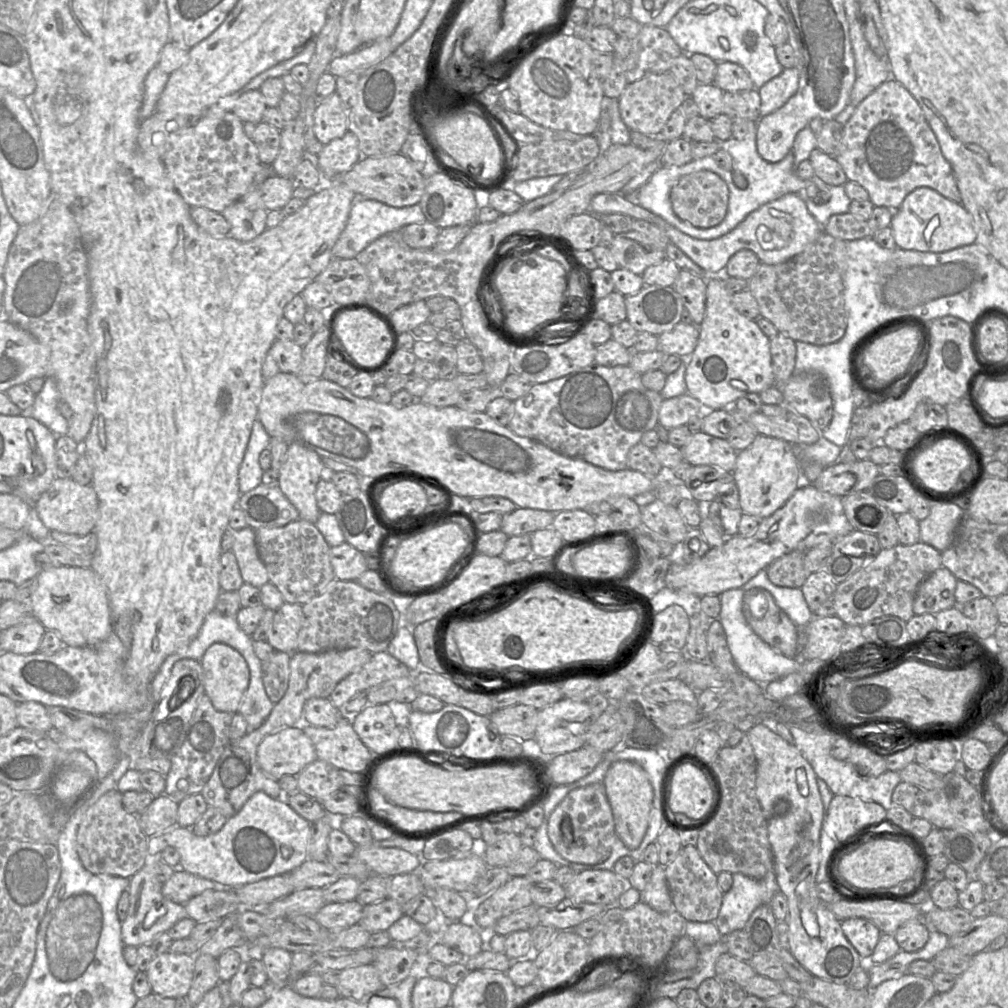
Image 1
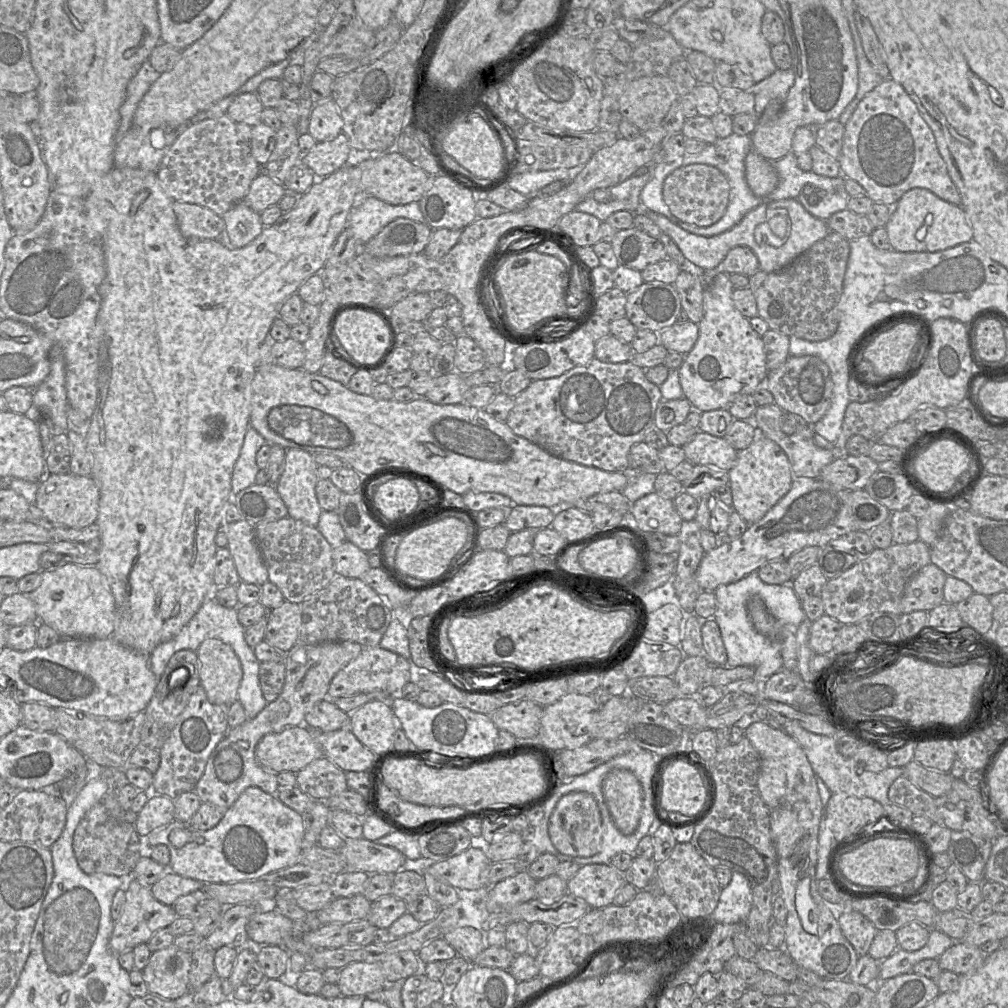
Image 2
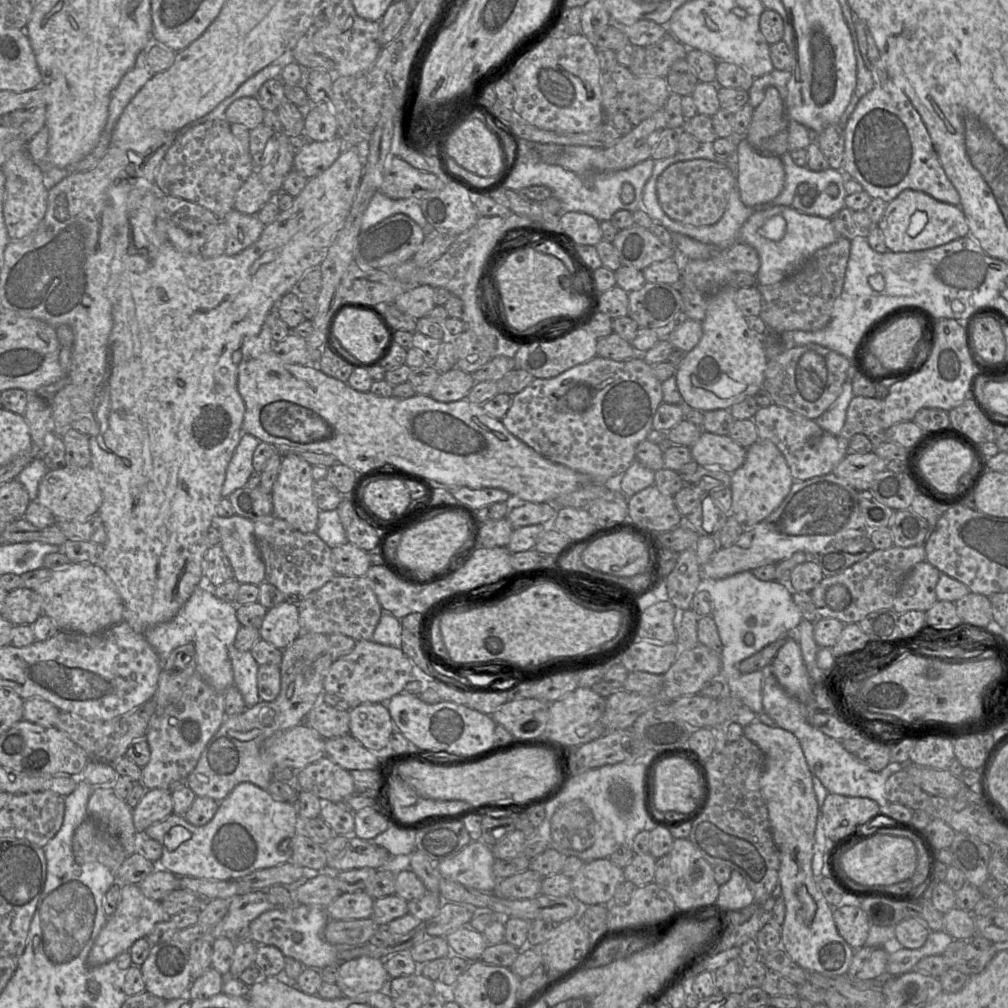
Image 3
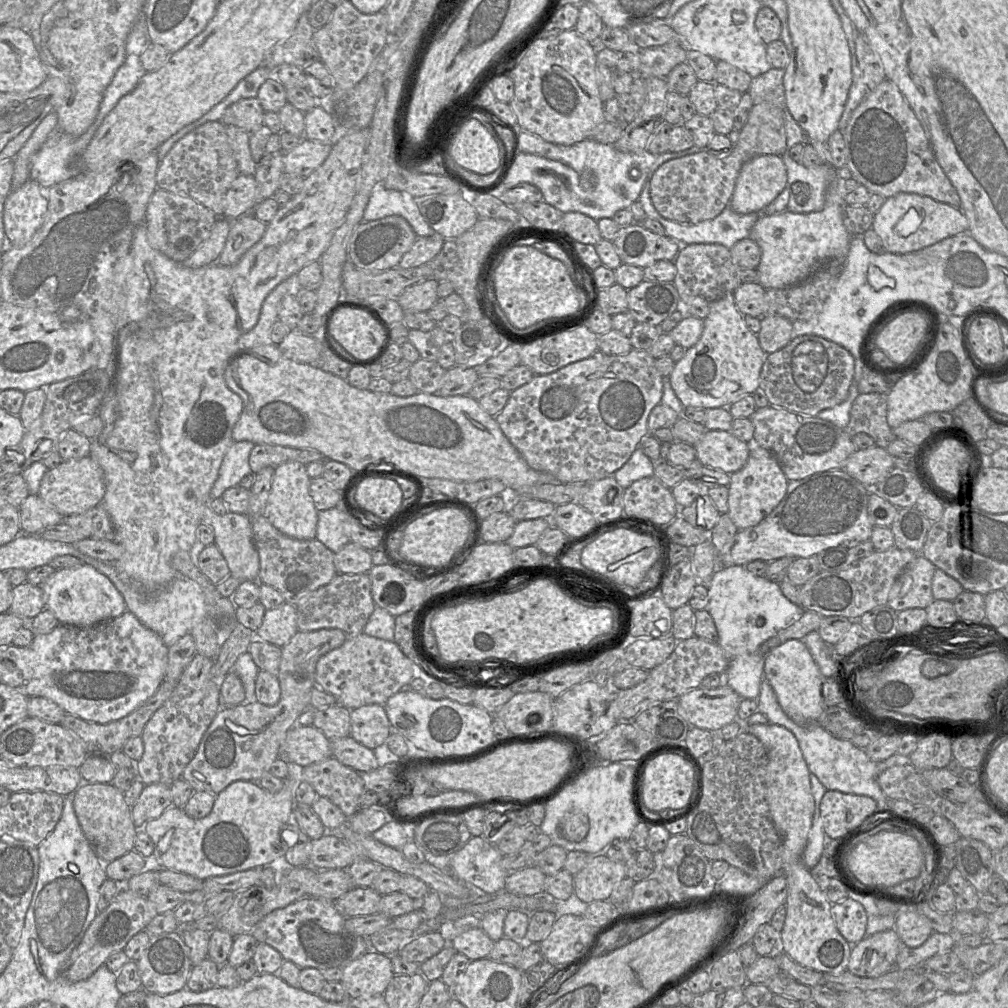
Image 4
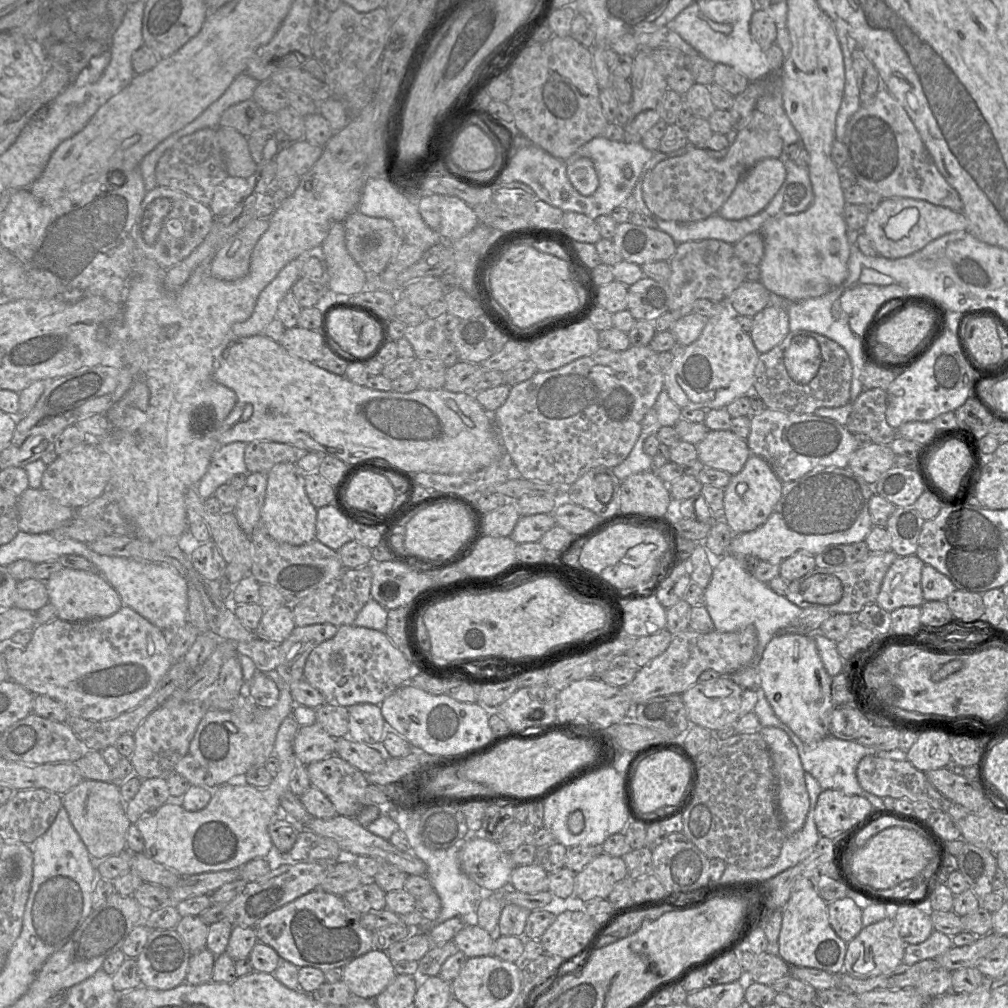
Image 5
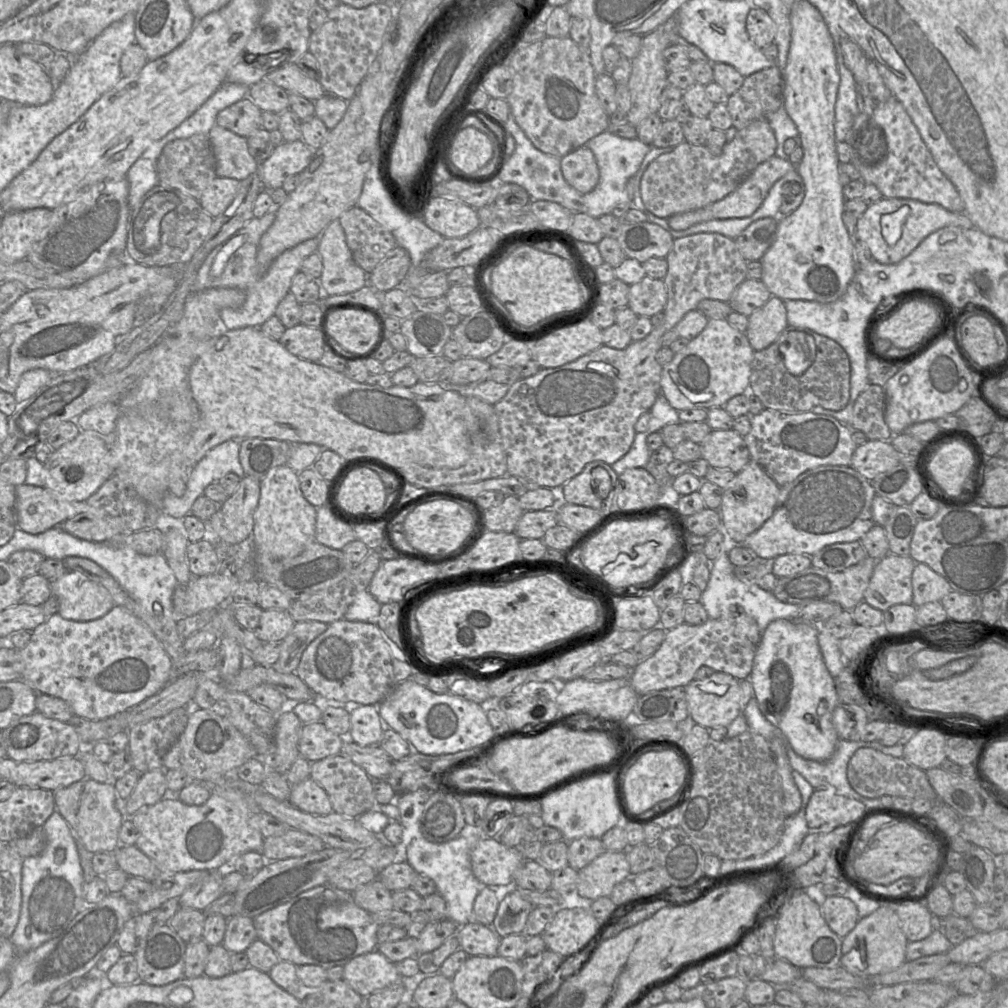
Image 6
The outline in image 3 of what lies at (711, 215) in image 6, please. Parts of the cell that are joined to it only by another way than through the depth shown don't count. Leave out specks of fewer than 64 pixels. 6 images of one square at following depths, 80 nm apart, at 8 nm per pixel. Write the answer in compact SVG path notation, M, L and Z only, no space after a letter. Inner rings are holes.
M743 137L737 147L736 184L744 205L753 207L776 198L784 188L786 172L780 157L761 153Z

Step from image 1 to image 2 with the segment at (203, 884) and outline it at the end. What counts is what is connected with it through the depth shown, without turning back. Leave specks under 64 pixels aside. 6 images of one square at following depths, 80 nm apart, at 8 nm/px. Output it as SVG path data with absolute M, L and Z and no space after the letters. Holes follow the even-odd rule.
M166 867L166 874L150 888L158 901L171 906L180 896L202 890L203 884L201 881L180 876Z

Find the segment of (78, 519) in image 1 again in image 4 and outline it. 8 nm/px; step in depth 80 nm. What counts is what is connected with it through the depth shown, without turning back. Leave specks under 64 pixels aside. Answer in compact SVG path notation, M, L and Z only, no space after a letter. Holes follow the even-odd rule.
M89 455L76 460L63 461L57 467L48 469L42 478L38 495L66 517L84 513L101 505L105 492L106 483L103 470Z

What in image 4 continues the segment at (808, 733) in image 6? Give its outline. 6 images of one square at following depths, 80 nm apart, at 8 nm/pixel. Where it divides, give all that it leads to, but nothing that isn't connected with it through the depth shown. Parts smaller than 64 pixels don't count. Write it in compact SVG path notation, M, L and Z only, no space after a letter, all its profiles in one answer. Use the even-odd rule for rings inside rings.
M790 639L771 649L764 658L764 679L775 692L783 711L798 724L817 723L825 709L822 676L802 639Z

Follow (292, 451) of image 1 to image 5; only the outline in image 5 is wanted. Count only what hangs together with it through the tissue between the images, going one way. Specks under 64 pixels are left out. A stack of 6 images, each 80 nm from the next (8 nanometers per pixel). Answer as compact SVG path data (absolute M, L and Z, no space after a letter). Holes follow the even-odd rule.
M278 463L267 473L261 524L278 542L299 546L315 539L317 508L311 503L306 493L304 475L295 463Z

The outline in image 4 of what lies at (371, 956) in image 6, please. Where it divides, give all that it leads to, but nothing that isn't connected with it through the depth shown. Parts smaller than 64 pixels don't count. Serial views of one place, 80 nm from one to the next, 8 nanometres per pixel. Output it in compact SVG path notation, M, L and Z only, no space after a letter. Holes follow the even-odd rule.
M369 949L343 966L341 983L349 997L370 997L384 994L393 976L391 955Z

